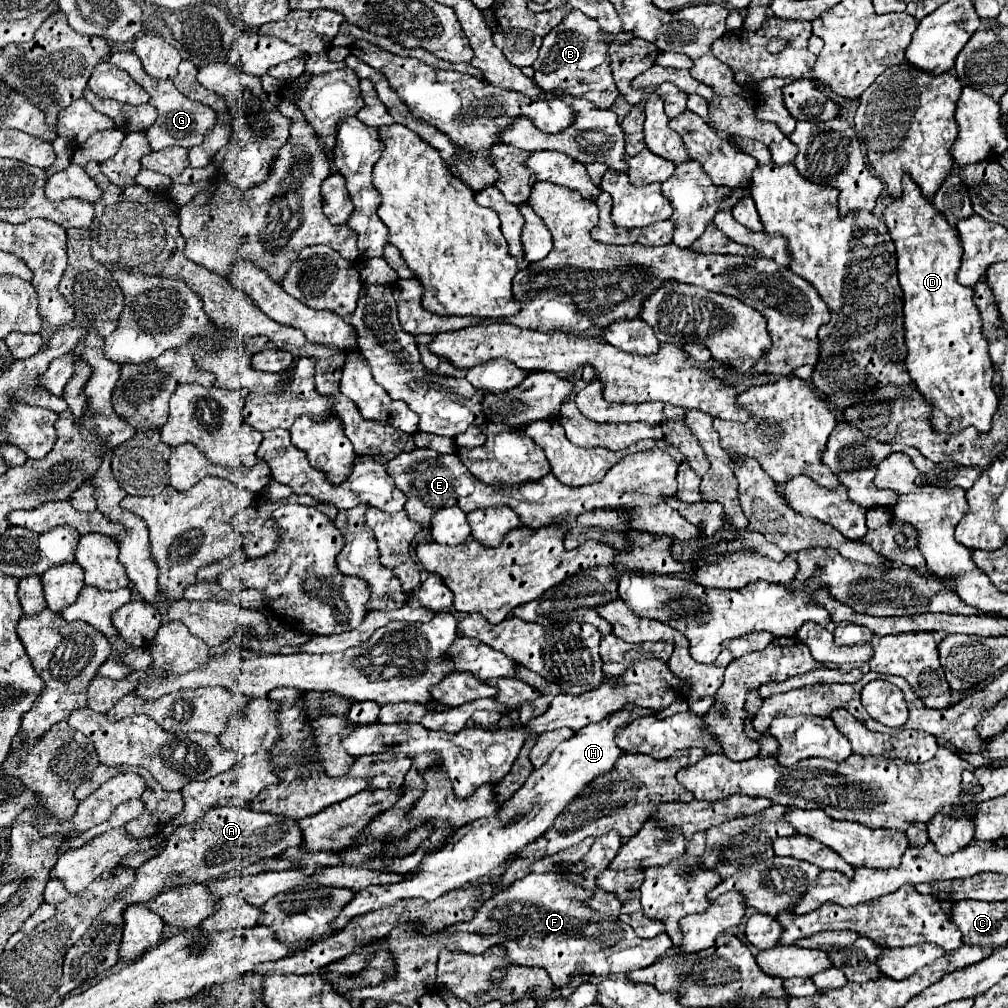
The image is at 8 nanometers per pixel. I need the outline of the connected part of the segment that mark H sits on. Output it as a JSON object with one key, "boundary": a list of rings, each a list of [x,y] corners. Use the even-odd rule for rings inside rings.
{"boundary":[[[620,710],[598,724],[586,726],[584,730],[576,732],[568,742],[556,746],[548,764],[534,770],[524,782],[524,786],[498,810],[496,816],[480,818],[476,822],[470,822],[468,826],[458,828],[458,832],[448,838],[442,850],[422,858],[422,862],[412,870],[412,876],[404,878],[402,882],[388,886],[368,886],[356,892],[354,898],[342,908],[338,918],[332,920],[332,930],[340,932],[352,918],[368,914],[376,908],[392,906],[406,898],[424,898],[432,902],[450,890],[460,890],[462,886],[476,882],[476,878],[504,864],[516,850],[524,848],[540,834],[544,834],[554,824],[556,816],[562,814],[562,810],[588,782],[612,770],[614,762],[622,754],[620,748],[614,744],[614,738],[618,730],[628,724],[628,716],[628,710]]]}

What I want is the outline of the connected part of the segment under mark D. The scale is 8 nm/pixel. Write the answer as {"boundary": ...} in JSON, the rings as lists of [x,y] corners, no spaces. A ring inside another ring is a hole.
{"boundary":[[[910,176],[904,178],[902,182],[904,186],[904,194],[896,200],[890,202],[890,206],[884,210],[884,222],[888,226],[888,234],[892,236],[894,244],[896,244],[896,256],[898,256],[898,280],[900,280],[900,286],[902,286],[902,292],[904,292],[904,342],[906,342],[906,370],[910,374],[910,380],[912,384],[916,386],[916,390],[924,396],[924,400],[932,406],[932,416],[930,416],[930,422],[932,422],[932,428],[940,434],[954,434],[954,432],[960,432],[968,426],[974,426],[978,432],[990,432],[992,428],[992,416],[994,412],[998,410],[998,396],[992,388],[992,360],[990,360],[990,354],[988,354],[988,340],[984,338],[982,334],[982,324],[980,324],[980,312],[976,310],[974,306],[974,290],[972,288],[964,288],[962,284],[958,284],[956,280],[956,272],[958,272],[958,266],[960,266],[960,258],[962,258],[962,246],[960,246],[960,240],[958,240],[958,232],[944,220],[944,216],[940,212],[936,212],[936,208],[932,208],[930,200],[926,200],[922,194],[920,194],[920,188],[910,180]]]}

